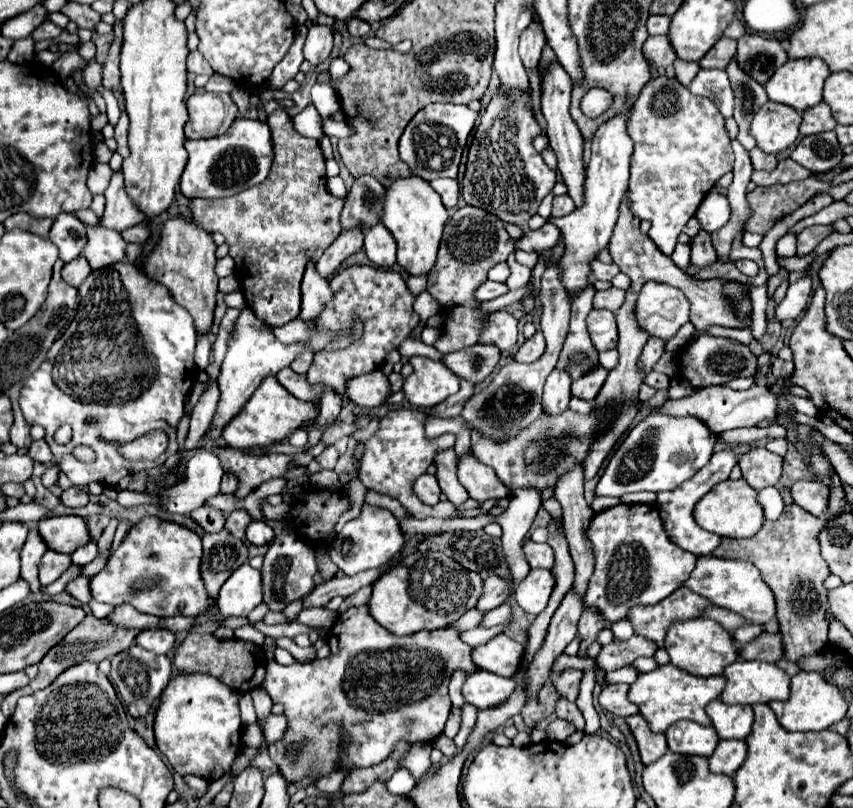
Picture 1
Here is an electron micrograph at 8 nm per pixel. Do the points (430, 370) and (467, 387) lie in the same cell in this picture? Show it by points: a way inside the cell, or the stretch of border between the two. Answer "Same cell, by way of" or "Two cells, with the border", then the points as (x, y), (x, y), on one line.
Two cells, with the border (425, 410), (434, 408), (437, 404), (441, 404), (443, 400), (449, 398), (449, 396), (452, 396), (453, 394), (459, 392), (460, 379)

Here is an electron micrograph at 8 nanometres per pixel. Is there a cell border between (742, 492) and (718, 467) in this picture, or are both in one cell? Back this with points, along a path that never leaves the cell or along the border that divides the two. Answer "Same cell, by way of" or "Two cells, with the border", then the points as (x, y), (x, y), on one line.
Two cells, with the border (722, 537), (703, 530), (695, 522), (693, 511), (695, 504), (703, 496), (706, 496), (711, 491), (711, 488), (714, 488), (719, 482), (729, 479)

